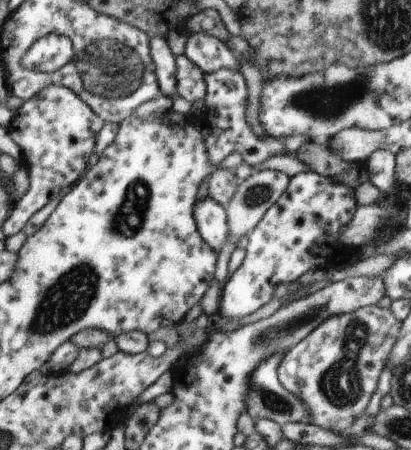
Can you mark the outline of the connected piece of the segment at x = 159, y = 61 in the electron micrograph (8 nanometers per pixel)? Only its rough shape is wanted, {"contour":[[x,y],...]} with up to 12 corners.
{"contour":[[167,39],[150,40],[161,95],[174,102],[176,62]]}

